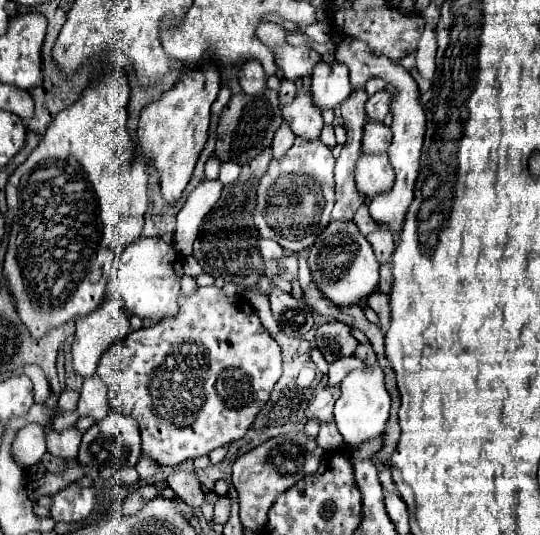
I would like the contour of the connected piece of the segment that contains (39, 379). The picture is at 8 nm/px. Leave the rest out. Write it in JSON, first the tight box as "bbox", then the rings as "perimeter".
{"bbox":[18,365,50,403],"perimeter":[[[34,365],[24,367],[22,371],[18,371],[18,375],[28,375],[32,379],[32,383],[34,383],[34,401],[36,403],[44,403],[48,399],[50,387],[48,387],[48,379],[46,379],[46,375],[40,367],[34,367]]]}

